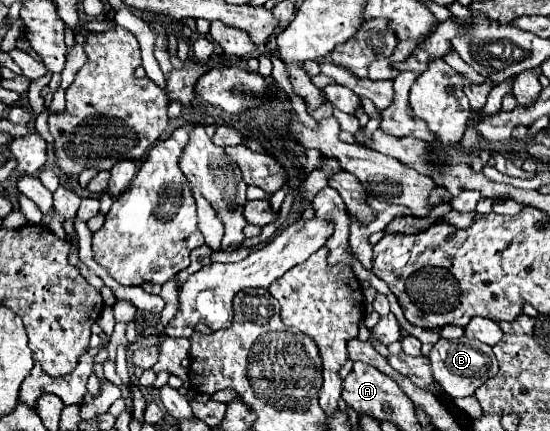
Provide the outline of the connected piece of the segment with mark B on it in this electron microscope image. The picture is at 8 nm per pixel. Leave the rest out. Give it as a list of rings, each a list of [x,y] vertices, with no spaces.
[[[439,339],[439,343],[433,347],[431,351],[431,369],[433,369],[433,377],[435,381],[443,387],[443,391],[451,397],[469,397],[477,391],[477,387],[481,387],[487,379],[497,375],[497,359],[491,351],[489,345],[475,341],[475,339]]]

